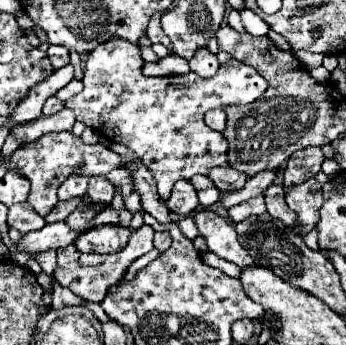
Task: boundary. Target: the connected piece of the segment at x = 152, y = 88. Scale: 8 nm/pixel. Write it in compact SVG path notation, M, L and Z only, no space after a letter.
M111 38L103 44L99 44L87 58L85 62L85 76L82 82L83 90L72 99L65 102L65 107L73 110L77 120L83 122L85 126L93 128L105 138L111 138L115 142L125 144L131 148L139 160L151 170L159 188L161 200L167 200L173 184L177 180L189 180L195 174L209 174L211 168L223 166L227 168L227 140L223 134L213 132L205 122L203 116L211 108L227 108L227 106L241 106L241 104L251 104L263 96L267 90L265 78L251 66L229 58L225 64L219 66L217 74L211 78L201 78L193 72L183 74L183 76L167 76L167 78L149 78L141 72L143 68L143 58L139 52L137 44L131 44L123 38Z

